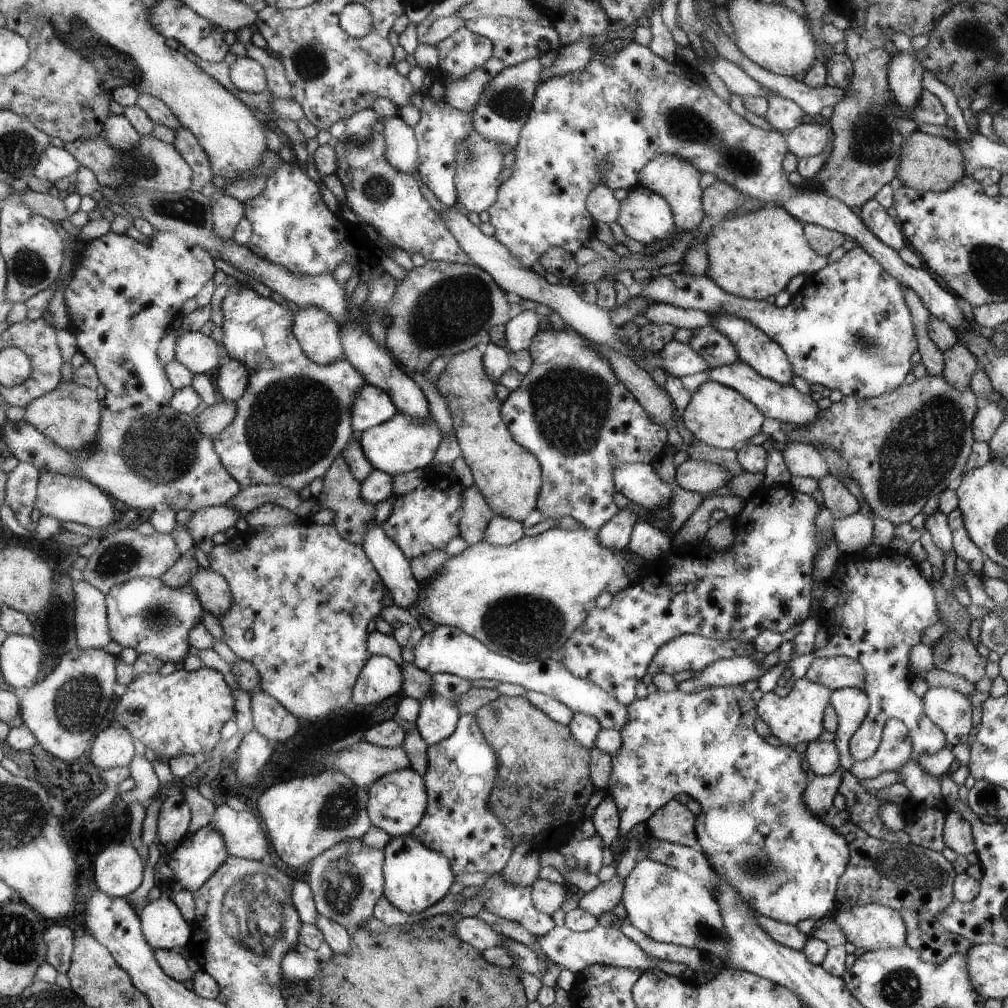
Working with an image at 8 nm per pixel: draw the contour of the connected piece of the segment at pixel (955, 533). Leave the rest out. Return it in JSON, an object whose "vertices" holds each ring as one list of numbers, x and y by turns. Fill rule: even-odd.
{"vertices":[[959,508,947,514,948,524,952,530,952,548,978,574,983,574,985,554,972,542,964,528,962,512]]}

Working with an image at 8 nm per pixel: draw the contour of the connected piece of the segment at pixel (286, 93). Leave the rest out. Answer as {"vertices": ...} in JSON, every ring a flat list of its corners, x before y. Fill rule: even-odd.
{"vertices":[[242,28,236,33,237,40,244,44,248,57,258,60,267,70,267,86,270,88,269,93,278,100,292,100,292,84,286,76,285,68,282,62,277,60,275,55,266,49,261,49,252,43,252,35,255,29]]}

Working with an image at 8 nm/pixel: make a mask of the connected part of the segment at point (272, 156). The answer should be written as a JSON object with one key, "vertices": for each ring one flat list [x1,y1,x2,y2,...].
{"vertices":[[264,150,258,166,248,172,240,172,240,179,252,176,266,176,266,188,260,196,246,200,246,215,252,226,252,236,248,248,264,260,284,266,286,270,300,276,328,274,339,264,350,264,353,274,368,284,366,308,370,316,376,312,389,321,386,310,396,296,397,280,380,265,380,258,374,252,378,248,362,233,359,224,352,224,328,210,322,202,322,188,294,162,284,162,276,152]]}

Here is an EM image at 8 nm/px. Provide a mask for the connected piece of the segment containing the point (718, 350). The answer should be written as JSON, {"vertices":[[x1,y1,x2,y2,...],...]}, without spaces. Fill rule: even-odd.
{"vertices":[[713,326,692,328,692,331,693,330,695,332,692,334,688,344,708,362,708,365,712,367,721,367,740,361,740,358,738,358,738,350,734,348,734,344,732,344,726,336,722,336]]}

